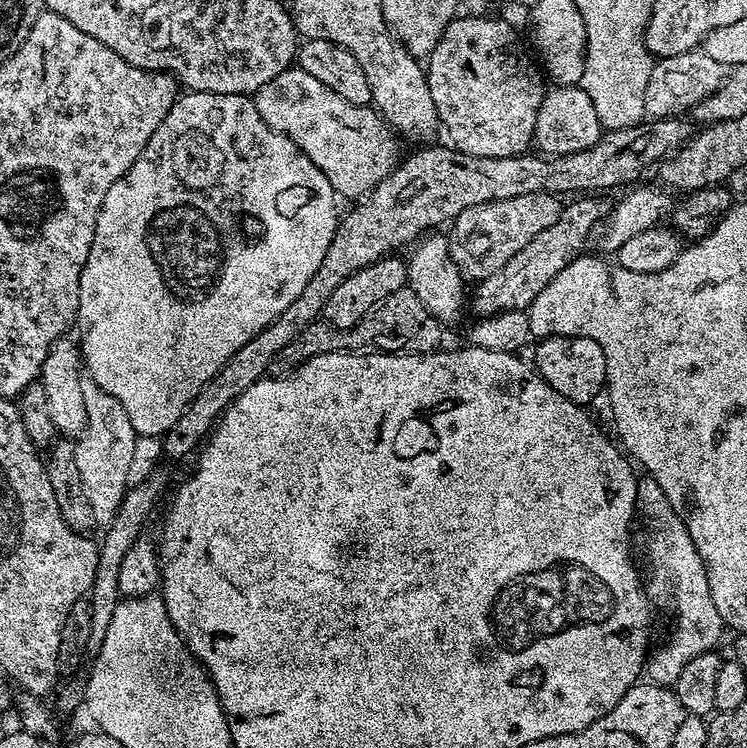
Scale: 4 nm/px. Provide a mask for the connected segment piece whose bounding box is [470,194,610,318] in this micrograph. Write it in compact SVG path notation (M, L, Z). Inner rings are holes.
M584 194L573 199L576 200L573 204L565 203L554 226L542 230L542 234L538 234L538 238L533 238L531 242L526 242L526 246L522 246L522 250L518 250L518 254L514 254L514 258L510 258L510 262L502 266L502 270L479 281L475 285L476 293L473 296L471 293L470 296L470 308L477 312L475 315L483 318L496 316L499 312L527 310L534 298L538 298L538 294L542 294L542 290L546 290L546 286L554 282L556 275L566 270L568 263L583 253L580 251L583 250L588 235L591 237L597 224L608 215L609 201L599 200L600 198L596 194Z

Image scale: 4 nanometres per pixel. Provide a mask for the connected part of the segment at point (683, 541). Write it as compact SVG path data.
M644 478L637 483L636 516L639 527L640 524L644 527L644 556L652 567L652 580L668 595L673 612L672 633L657 652L655 649L647 657L646 676L653 684L672 686L690 658L698 658L698 654L717 647L726 625L722 614L718 614L718 606L714 606L714 598L710 598L706 566L694 546L694 538L690 538L682 518L672 509L658 482Z

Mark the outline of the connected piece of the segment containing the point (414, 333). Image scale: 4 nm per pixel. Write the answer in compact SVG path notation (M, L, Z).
M409 287L394 290L362 322L352 328L335 328L327 322L317 322L306 326L293 340L286 342L270 362L267 370L269 377L286 376L296 368L302 367L307 360L322 354L345 350L379 350L382 352L434 352L440 344L441 321L436 320L422 304L422 298L414 294Z

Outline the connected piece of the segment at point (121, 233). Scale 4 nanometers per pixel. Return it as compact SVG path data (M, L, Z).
M188 92L181 95L173 104L170 114L162 118L162 126L154 130L150 142L142 150L142 154L106 190L106 202L102 202L102 210L98 210L98 222L94 226L94 242L90 246L90 258L86 258L86 266L82 266L80 279L80 305L78 306L78 343L83 367L87 375L98 388L106 390L113 398L122 402L122 410L130 418L130 426L134 426L137 437L163 437L165 432L182 418L186 406L230 362L230 357L250 342L254 334L262 334L266 326L270 326L302 294L306 282L314 278L314 270L322 262L330 247L330 238L334 238L334 230L338 219L336 212L338 197L330 186L326 174L302 154L302 150L286 134L274 131L262 118L256 109L255 99L238 94L214 94L213 92Z

